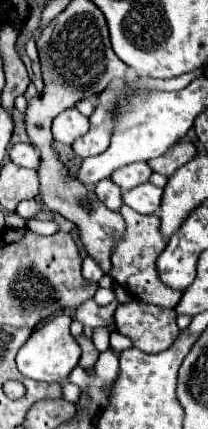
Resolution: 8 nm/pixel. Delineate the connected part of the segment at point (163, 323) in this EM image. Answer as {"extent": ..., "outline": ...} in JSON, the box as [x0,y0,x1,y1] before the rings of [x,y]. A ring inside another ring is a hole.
{"extent":[116,300,180,352],"outline":[[[130,300],[116,310],[118,332],[128,336],[138,350],[162,352],[180,334],[176,312],[162,306],[152,306],[142,300]]]}

